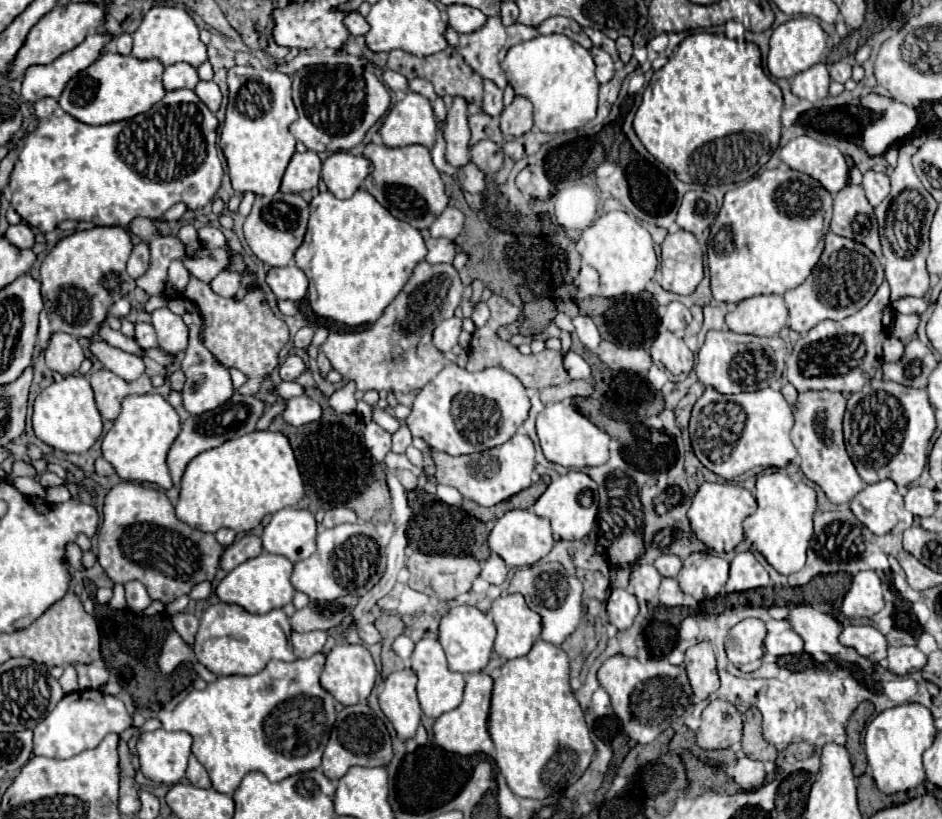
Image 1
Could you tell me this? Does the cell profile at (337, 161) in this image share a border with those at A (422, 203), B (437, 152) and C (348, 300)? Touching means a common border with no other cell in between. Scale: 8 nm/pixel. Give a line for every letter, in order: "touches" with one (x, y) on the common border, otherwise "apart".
A: touches (370, 169)
B: apart
C: touches (338, 197)

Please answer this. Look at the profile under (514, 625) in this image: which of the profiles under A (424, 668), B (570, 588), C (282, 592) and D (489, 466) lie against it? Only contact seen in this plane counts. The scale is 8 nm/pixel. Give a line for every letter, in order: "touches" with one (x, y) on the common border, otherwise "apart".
A: apart
B: touches (531, 609)
C: apart
D: apart

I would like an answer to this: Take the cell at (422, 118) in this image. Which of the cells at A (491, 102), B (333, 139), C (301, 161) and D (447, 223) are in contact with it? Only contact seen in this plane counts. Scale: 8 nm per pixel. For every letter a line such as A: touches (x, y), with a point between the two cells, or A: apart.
A: apart
B: touches (388, 109)
C: apart
D: apart

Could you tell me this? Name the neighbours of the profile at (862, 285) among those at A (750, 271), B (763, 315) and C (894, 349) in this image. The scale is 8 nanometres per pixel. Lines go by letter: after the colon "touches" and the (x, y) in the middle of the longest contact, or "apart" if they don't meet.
A: touches (813, 266)
B: touches (787, 310)
C: apart

